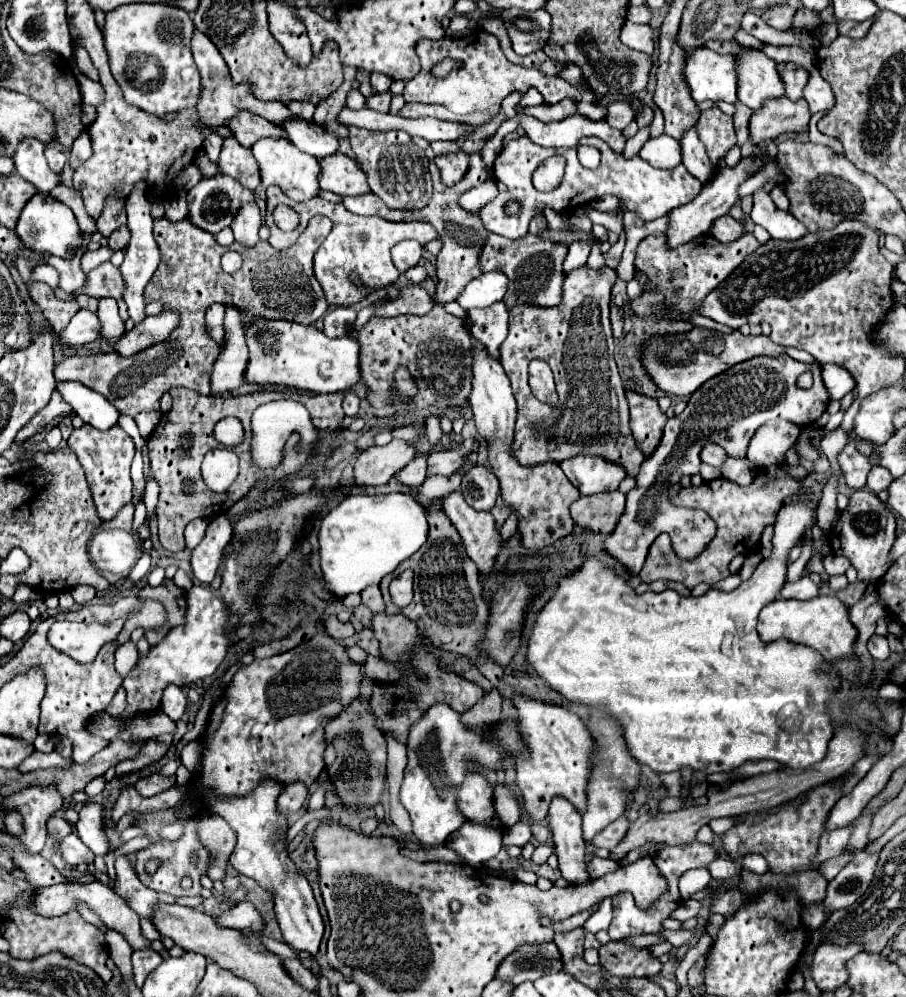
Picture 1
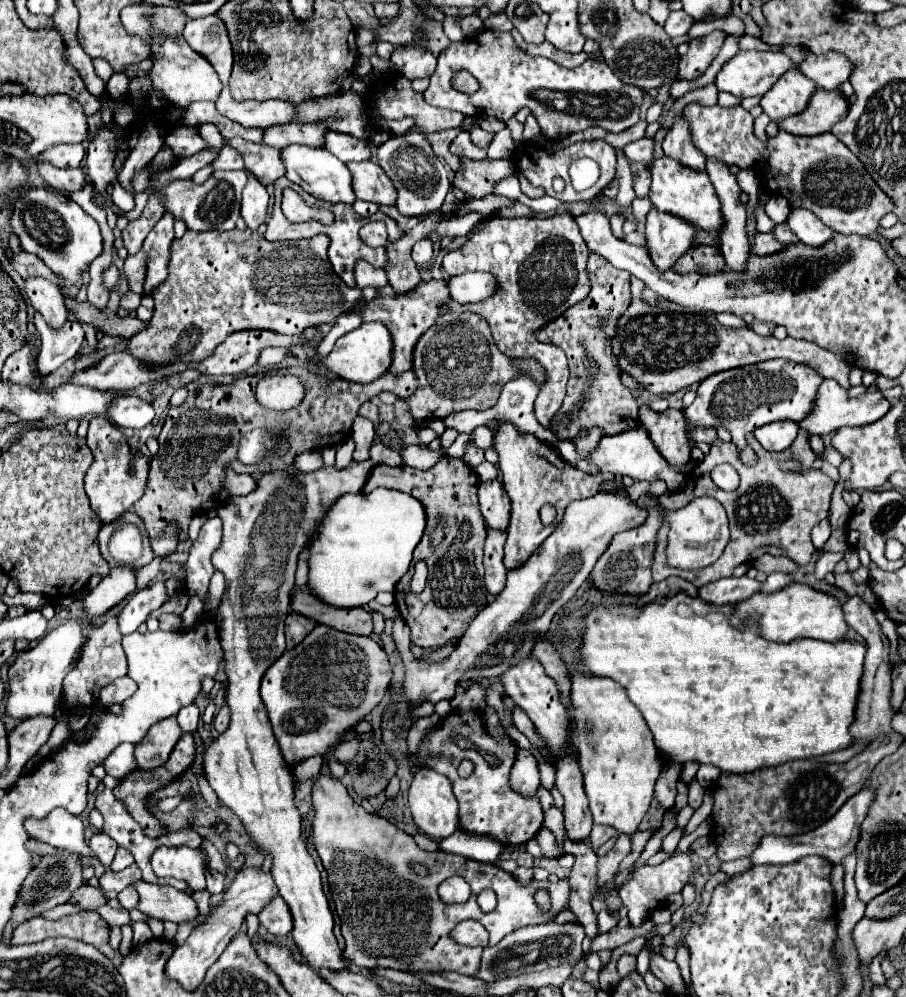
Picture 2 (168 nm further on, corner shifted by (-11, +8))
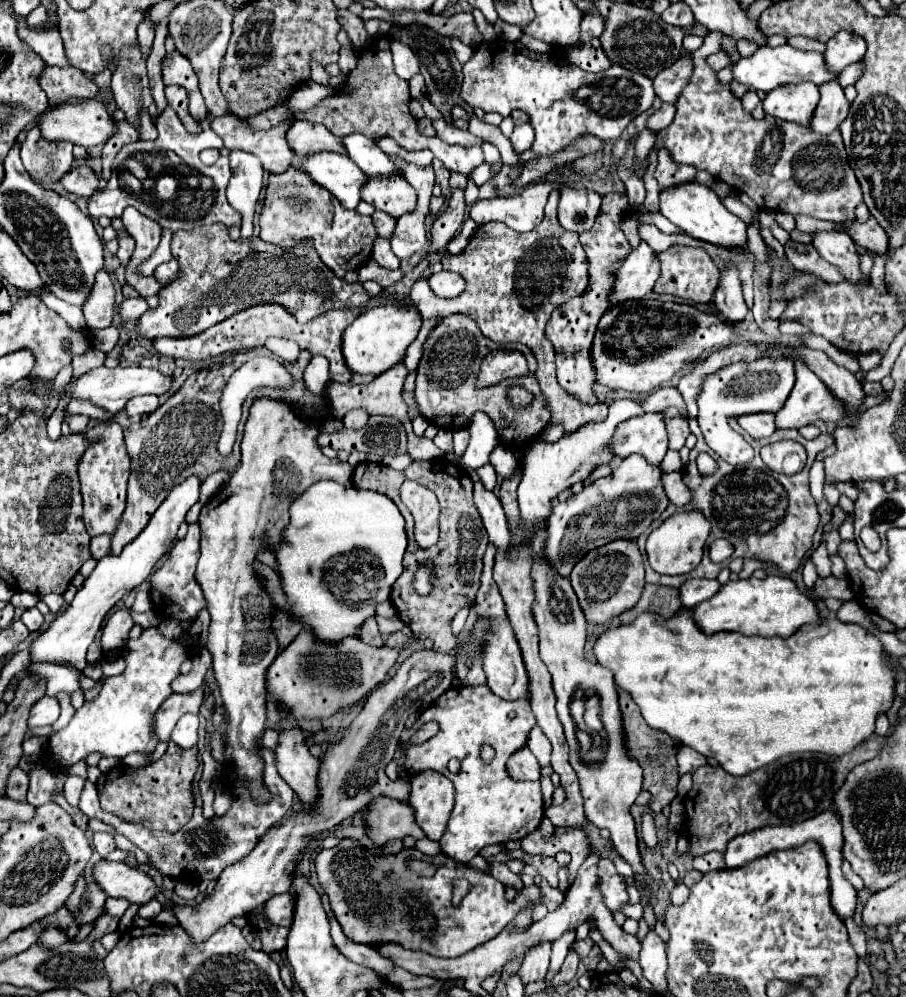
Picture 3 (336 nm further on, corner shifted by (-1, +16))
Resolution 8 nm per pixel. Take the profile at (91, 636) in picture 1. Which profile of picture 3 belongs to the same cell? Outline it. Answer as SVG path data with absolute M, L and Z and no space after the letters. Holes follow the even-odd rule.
M149 628L143 630L137 640L129 640L121 654L127 662L125 672L113 678L105 678L99 696L91 702L85 702L81 710L75 712L69 726L51 738L49 750L53 752L49 754L53 754L53 762L57 764L59 772L51 774L49 766L41 766L29 774L29 804L47 804L53 800L53 792L63 792L67 770L75 762L85 760L91 752L101 752L103 756L117 758L123 758L131 752L141 752L145 756L151 756L155 752L159 740L153 728L153 716L163 700L173 694L171 682L179 676L179 666L189 658L189 652L175 640L161 636L157 628Z

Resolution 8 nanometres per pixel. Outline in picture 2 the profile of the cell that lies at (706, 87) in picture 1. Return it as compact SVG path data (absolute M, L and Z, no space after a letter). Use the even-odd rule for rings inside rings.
M739 50L721 66L715 86L717 90L731 92L739 98L761 96L789 68L795 68L795 64L781 52Z

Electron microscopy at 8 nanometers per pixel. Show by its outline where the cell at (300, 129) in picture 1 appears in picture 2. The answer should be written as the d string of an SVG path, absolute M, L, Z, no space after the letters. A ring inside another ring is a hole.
M327 130L325 150L335 154L343 162L359 162L359 160L369 160L371 158L367 142L361 140L361 138L351 136L351 134L345 134L345 132Z

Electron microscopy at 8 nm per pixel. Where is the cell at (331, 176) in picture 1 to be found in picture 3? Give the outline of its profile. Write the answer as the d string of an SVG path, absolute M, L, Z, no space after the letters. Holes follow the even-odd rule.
M401 176L369 178L361 196L377 210L395 218L401 218L405 212L413 212L417 206L417 192L413 192L409 182Z

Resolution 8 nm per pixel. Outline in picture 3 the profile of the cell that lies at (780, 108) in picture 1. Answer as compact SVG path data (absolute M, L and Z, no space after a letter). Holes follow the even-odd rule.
M839 82L823 84L819 88L819 92L821 92L821 100L815 110L811 130L819 132L819 134L831 134L845 120L845 116L849 112L849 102L847 102Z

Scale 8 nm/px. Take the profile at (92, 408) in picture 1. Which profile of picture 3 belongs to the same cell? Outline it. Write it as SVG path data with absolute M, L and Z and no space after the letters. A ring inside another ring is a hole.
M137 396L133 400L129 400L129 404L125 406L129 416L143 416L143 414L151 414L159 408L159 398L157 396Z

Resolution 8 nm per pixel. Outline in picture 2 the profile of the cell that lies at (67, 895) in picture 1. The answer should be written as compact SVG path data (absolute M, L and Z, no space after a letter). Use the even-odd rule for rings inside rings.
M83 884L71 894L69 904L77 906L81 910L97 910L107 904L107 896L103 894L101 888L95 888L91 884Z

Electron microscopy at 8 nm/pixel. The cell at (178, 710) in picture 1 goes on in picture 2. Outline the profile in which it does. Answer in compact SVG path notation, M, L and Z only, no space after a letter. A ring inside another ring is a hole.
M189 704L187 708L181 708L177 714L177 722L183 728L183 732L195 732L197 724L199 724L199 708L195 704Z

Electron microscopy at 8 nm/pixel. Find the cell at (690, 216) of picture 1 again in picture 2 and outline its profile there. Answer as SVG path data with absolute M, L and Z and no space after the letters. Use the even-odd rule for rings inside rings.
M655 208L647 214L647 248L659 270L669 270L693 246L695 234L697 228L687 220L683 226L679 216L657 212Z

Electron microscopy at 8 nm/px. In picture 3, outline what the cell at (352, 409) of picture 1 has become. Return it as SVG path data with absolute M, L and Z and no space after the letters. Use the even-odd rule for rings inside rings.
M351 410L343 416L343 426L351 430L359 430L367 424L367 420L369 420L369 414L365 410Z

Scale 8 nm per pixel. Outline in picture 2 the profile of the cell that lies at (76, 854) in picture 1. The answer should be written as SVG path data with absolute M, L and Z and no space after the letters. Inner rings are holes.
M95 834L95 836L91 836L91 840L89 840L89 846L91 846L91 852L93 852L93 856L105 866L105 868L109 868L111 866L111 860L113 860L113 856L115 856L115 850L117 850L117 844L109 838L109 836L105 836L105 834Z

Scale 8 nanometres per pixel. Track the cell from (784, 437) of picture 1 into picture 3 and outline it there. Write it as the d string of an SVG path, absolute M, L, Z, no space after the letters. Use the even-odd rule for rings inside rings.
M749 414L749 416L739 416L737 422L745 432L749 432L753 438L769 438L775 432L775 418L773 414Z

